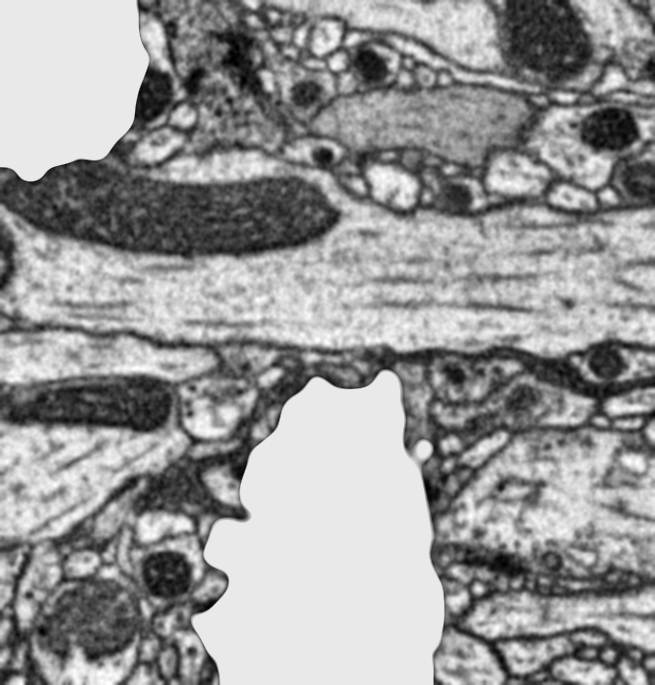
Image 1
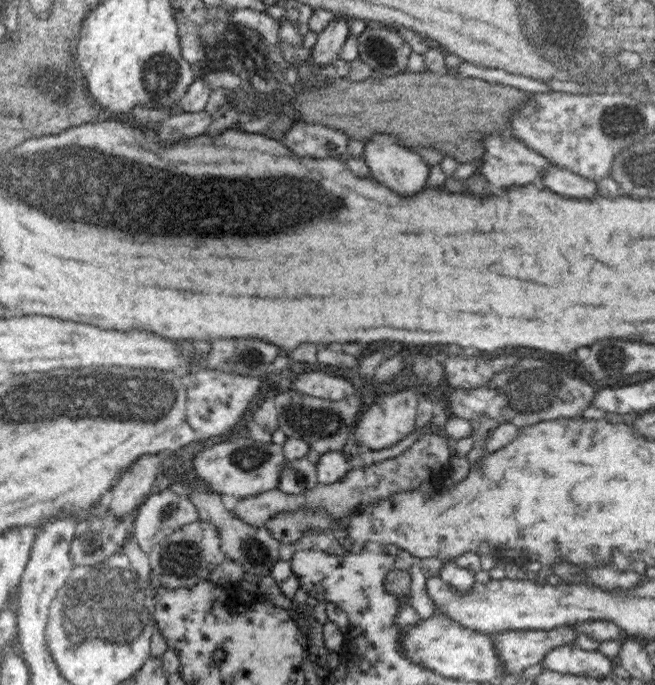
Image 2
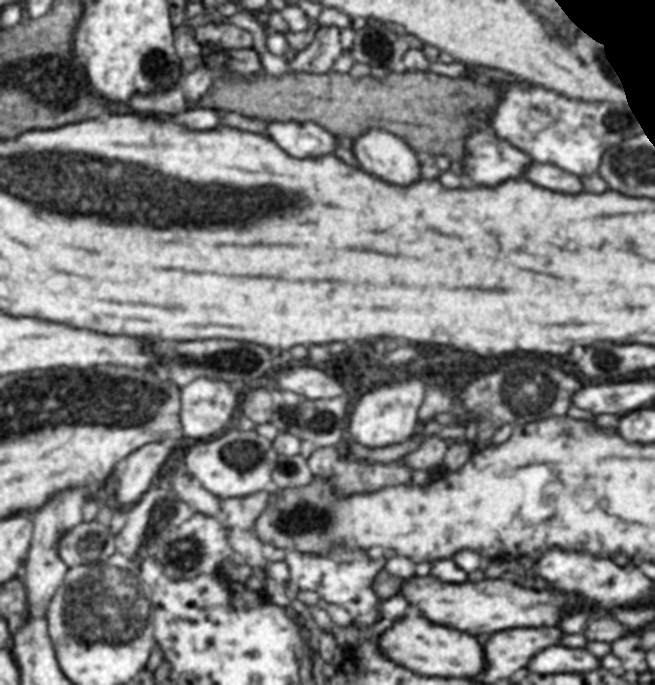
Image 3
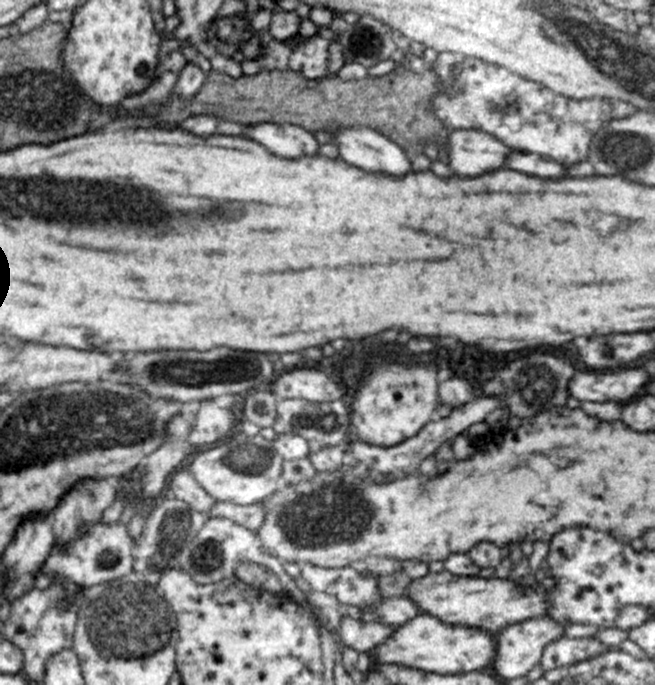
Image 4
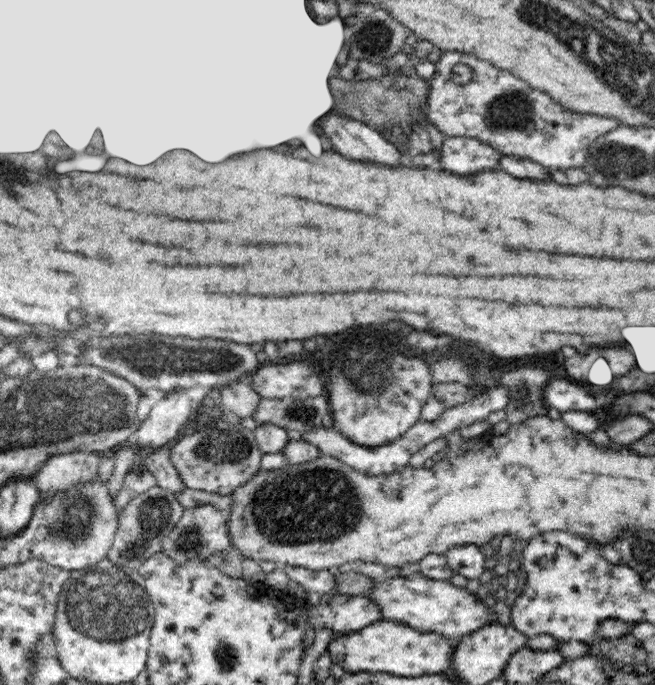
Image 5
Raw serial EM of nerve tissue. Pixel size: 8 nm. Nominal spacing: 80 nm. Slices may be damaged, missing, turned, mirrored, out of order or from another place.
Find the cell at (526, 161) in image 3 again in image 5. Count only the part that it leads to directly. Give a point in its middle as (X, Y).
(460, 156)

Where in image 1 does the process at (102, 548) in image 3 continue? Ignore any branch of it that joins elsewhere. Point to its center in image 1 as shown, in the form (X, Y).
(82, 564)

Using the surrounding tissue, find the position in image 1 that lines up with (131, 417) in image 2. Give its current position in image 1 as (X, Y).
(119, 427)

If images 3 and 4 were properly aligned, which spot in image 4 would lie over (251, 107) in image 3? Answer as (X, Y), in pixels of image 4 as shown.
(245, 115)

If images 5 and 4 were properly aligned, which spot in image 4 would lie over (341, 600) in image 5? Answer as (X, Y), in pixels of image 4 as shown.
(363, 602)

